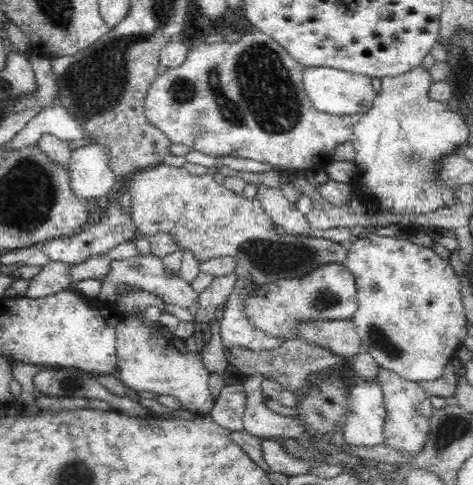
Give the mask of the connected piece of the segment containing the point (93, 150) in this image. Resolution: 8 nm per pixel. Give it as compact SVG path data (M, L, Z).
M88 144L72 150L70 188L81 198L101 198L113 190L115 174L109 168L109 148Z

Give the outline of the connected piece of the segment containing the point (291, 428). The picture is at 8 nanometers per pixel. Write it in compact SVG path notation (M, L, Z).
M263 374L245 376L242 384L245 396L243 430L261 441L287 437L307 444L317 440L315 436L309 436L308 432L300 427L298 421L294 421L292 417L277 415L262 403L262 381L264 379Z

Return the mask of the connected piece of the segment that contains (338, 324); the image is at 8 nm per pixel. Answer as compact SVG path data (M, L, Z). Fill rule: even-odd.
M353 319L298 322L296 330L302 338L331 350L341 360L350 358L363 349Z

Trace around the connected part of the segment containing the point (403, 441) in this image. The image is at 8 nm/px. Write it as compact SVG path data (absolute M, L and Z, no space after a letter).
M376 364L378 385L383 392L383 401L387 415L383 422L385 445L392 450L406 453L418 452L428 438L428 426L435 408L430 404L428 395L415 382L401 379L398 374Z

